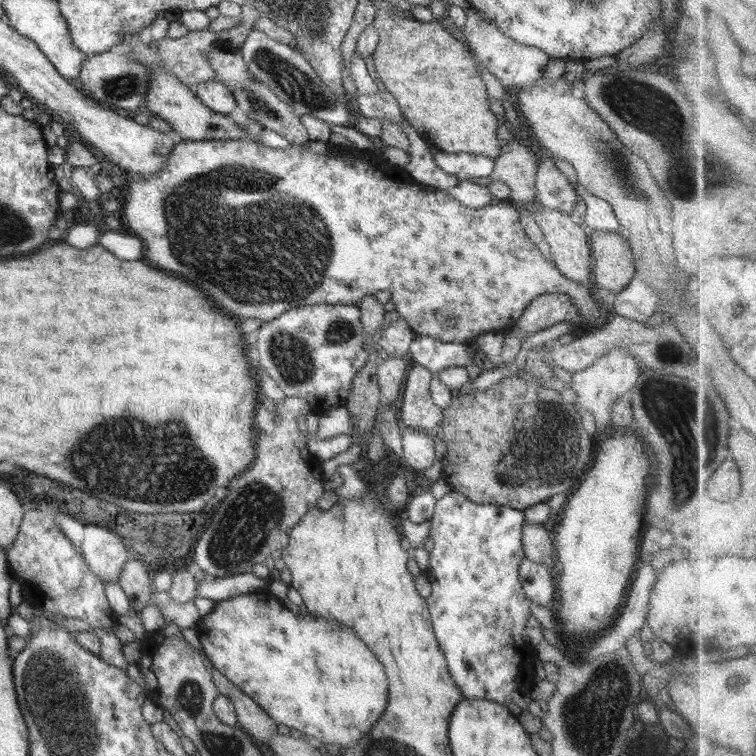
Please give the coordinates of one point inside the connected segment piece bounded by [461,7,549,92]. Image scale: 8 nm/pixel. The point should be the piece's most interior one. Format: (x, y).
(515, 65)

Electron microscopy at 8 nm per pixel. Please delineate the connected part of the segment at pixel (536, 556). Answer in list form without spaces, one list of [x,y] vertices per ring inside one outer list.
[[[525,523],[522,529],[522,542],[525,558],[548,566],[554,578],[556,551],[553,535],[543,527],[543,524]]]

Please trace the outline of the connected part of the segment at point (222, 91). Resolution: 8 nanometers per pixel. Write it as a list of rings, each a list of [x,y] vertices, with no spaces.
[[[218,81],[199,82],[191,89],[193,94],[198,96],[200,102],[208,106],[209,109],[214,110],[214,112],[230,116],[237,109],[237,103],[231,94],[231,90]]]

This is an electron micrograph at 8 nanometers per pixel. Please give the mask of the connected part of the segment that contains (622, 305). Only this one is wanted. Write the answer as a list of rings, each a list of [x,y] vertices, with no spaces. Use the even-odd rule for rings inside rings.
[[[635,276],[616,298],[612,309],[617,314],[638,323],[655,319],[660,295],[649,284]]]

